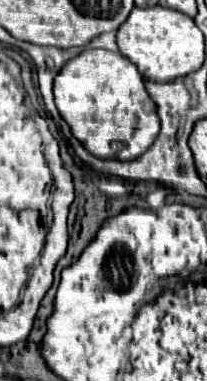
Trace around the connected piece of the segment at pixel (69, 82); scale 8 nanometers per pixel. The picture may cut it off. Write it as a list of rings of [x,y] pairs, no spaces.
[[[83,50],[57,74],[53,94],[71,134],[97,158],[137,160],[159,134],[157,106],[145,90],[143,76],[119,52]]]

